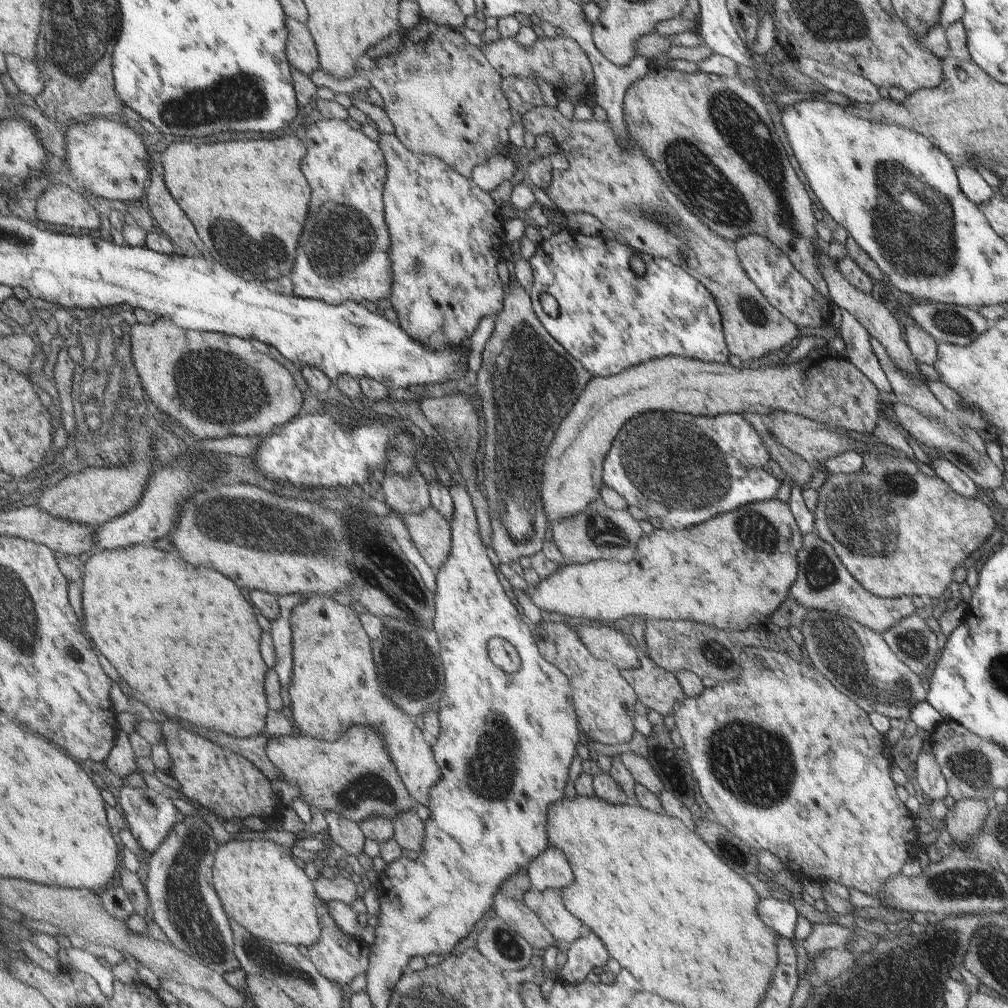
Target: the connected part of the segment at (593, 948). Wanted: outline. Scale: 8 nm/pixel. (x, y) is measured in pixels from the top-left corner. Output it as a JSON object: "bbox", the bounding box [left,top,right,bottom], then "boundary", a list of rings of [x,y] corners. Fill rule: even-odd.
{"bbox":[556,929,609,985],"boundary":[[[586,929],[577,940],[570,943],[565,955],[564,965],[556,972],[561,981],[571,985],[585,981],[585,975],[597,966],[605,968],[605,962],[609,957],[603,943]]]}

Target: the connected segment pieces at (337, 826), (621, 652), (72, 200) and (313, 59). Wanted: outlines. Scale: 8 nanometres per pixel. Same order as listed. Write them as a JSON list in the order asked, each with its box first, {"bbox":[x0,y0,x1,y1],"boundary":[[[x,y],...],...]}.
[{"bbox":[323,810,364,854],"boundary":[[[324,810],[323,814],[327,814],[327,830],[325,834],[340,850],[344,850],[346,854],[359,854],[363,849],[364,836],[356,823],[349,818],[345,818],[332,810]]]},{"bbox":[577,625,638,671],"boundary":[[[577,625],[579,640],[600,661],[609,661],[622,671],[638,665],[637,650],[617,630],[607,626]]]},{"bbox":[36,184,101,230],"boundary":[[[53,184],[36,202],[37,217],[53,226],[71,226],[79,230],[101,228],[99,213],[79,192],[69,186]]]},{"bbox":[288,19,320,76],"boundary":[[[295,19],[288,20],[288,57],[295,70],[311,76],[319,70],[320,54],[308,25]]]}]

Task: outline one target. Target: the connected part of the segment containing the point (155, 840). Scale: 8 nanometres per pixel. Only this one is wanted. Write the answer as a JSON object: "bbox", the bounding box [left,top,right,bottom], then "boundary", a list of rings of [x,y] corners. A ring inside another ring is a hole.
{"bbox":[119,785,179,856],"boundary":[[[130,785],[120,786],[119,802],[128,820],[128,827],[135,835],[137,842],[146,851],[147,856],[151,856],[153,852],[159,850],[163,841],[176,827],[179,810],[175,808],[171,798],[167,798],[163,794],[157,794],[155,790],[147,786],[143,789],[133,788]]]}

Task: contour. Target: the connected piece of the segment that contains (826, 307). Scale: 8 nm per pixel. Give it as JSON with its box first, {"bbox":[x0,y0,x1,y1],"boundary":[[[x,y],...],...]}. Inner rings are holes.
{"bbox":[734,233,832,327],"boundary":[[[757,233],[740,236],[734,240],[735,252],[741,266],[753,284],[760,289],[767,303],[779,310],[779,313],[788,316],[789,320],[798,327],[820,327],[829,324],[832,315],[832,304],[829,304],[812,286],[799,274],[788,258],[767,239]]]}

